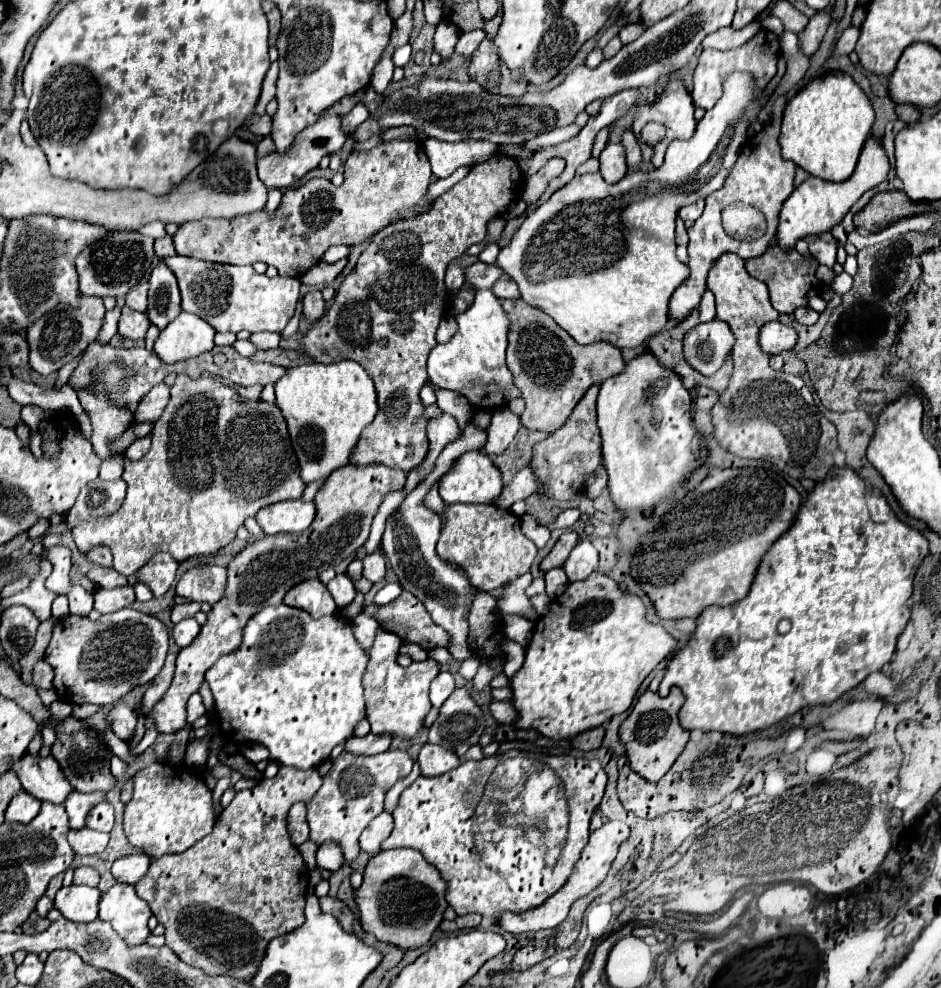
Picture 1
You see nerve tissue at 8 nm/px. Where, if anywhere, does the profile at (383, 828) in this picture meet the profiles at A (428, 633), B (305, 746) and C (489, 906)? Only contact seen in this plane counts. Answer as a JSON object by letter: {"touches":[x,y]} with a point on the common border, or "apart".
{"A":"apart","B":"apart","C":{"touches":[391,830]}}

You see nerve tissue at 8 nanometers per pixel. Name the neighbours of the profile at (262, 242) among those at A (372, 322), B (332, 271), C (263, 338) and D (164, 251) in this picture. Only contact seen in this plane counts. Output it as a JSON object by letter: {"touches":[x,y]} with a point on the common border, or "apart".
{"A":{"touches":[417,214]},"B":{"touches":[310,269]},"C":"apart","D":{"touches":[173,244]}}

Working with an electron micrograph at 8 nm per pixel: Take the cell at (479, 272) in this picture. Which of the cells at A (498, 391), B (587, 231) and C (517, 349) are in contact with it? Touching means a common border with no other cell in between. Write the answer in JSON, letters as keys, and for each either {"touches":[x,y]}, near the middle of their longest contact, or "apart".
{"A":{"touches":[492,285]},"B":{"touches":[499,267]},"C":"apart"}

